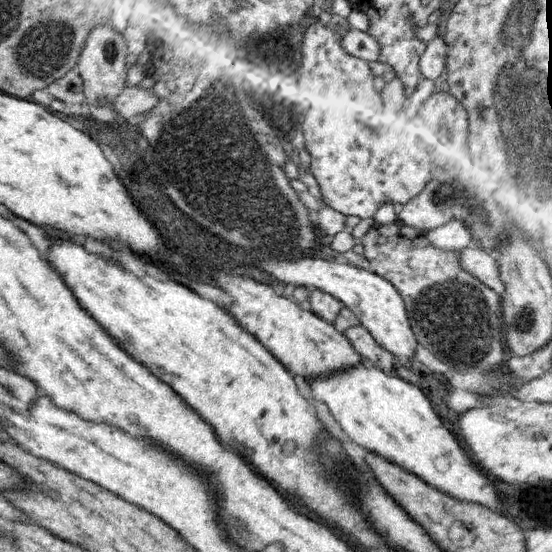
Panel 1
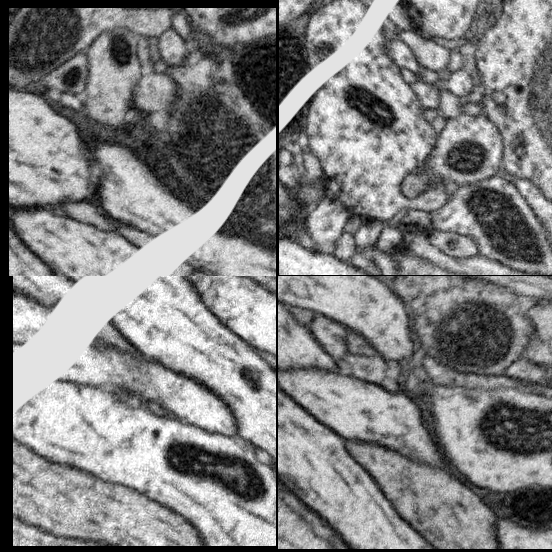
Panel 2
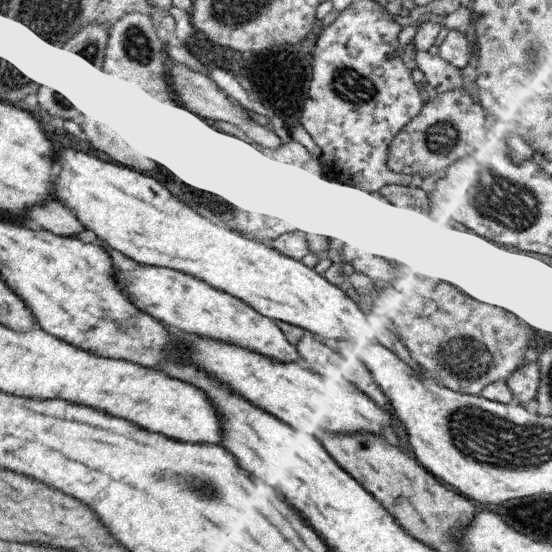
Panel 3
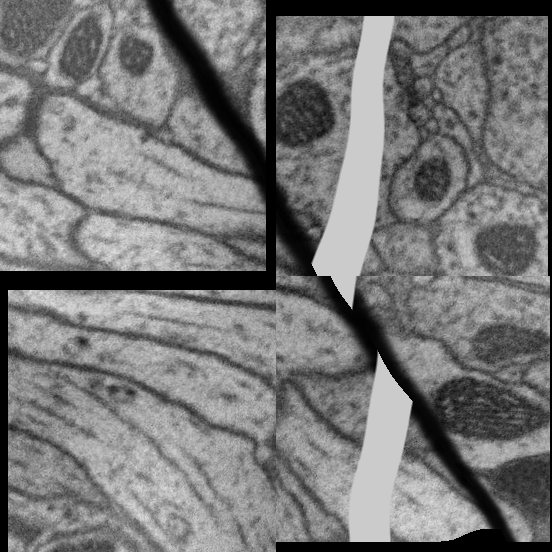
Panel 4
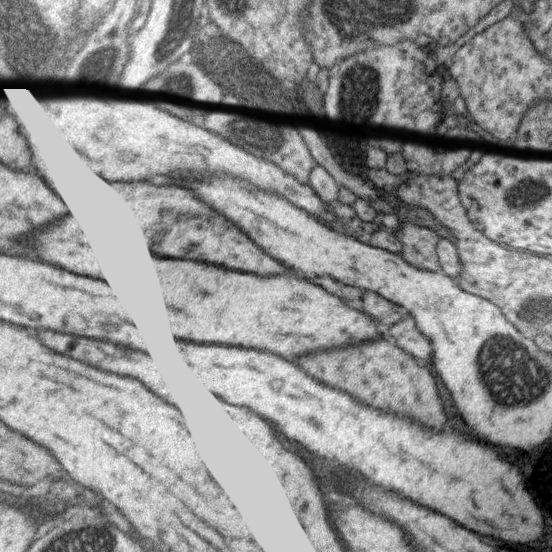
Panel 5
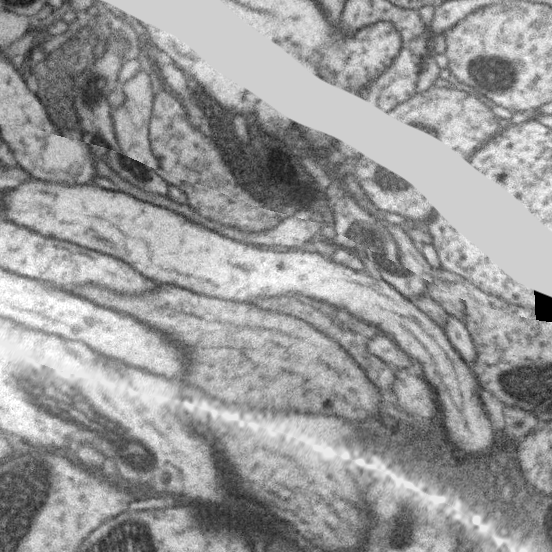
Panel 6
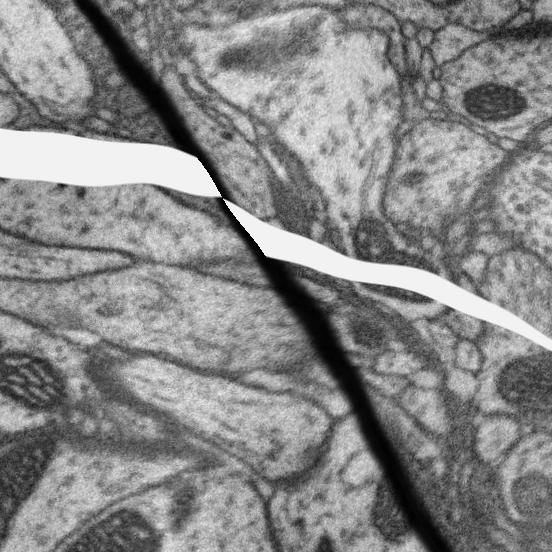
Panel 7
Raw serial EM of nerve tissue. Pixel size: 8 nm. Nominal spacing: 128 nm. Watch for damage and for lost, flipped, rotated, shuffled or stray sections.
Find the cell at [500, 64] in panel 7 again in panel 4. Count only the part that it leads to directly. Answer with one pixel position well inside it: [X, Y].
[459, 77]

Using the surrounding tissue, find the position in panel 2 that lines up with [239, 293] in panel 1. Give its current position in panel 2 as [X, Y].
[238, 293]

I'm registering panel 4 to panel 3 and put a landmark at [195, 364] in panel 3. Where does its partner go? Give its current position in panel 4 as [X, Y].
[219, 341]

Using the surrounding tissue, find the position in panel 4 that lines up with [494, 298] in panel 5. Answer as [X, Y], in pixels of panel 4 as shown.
[465, 338]

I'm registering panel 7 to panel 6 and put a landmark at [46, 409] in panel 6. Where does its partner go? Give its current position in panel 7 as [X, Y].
[36, 404]

